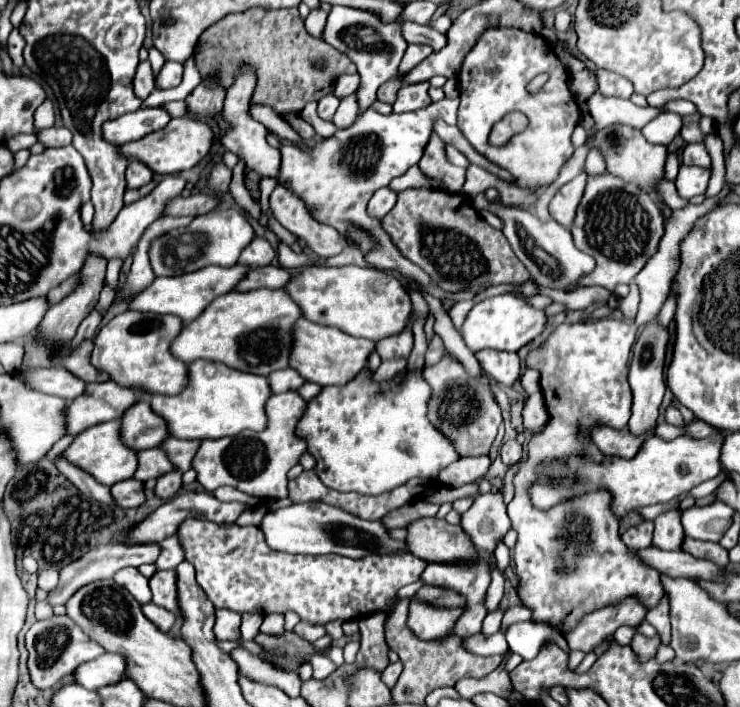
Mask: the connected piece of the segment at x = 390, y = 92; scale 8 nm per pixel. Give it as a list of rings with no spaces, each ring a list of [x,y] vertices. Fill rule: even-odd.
[[[394,80],[394,82],[386,82],[378,88],[378,100],[380,102],[388,102],[388,104],[394,104],[396,100],[396,92],[400,90],[400,80]]]

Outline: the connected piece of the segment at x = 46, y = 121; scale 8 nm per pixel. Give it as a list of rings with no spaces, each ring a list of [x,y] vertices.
[[[44,100],[40,106],[38,106],[38,110],[36,110],[36,114],[34,114],[34,126],[38,128],[38,130],[42,130],[42,128],[52,128],[54,126],[54,106],[52,106],[52,100]]]

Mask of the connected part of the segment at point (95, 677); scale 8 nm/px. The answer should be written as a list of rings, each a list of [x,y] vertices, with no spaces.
[[[106,652],[100,658],[82,664],[74,672],[74,678],[88,690],[116,684],[118,680],[126,678],[126,658],[118,652]]]

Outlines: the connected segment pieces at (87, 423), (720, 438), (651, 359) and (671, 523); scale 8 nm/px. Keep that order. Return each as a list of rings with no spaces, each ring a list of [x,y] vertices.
[[[112,380],[88,384],[86,392],[70,402],[66,410],[66,430],[68,434],[80,434],[94,424],[120,420],[112,416],[124,416],[130,406],[144,398],[146,392],[142,392],[142,388],[122,388]]]
[[[712,434],[704,440],[696,440],[690,436],[680,436],[674,440],[662,440],[660,436],[650,436],[644,440],[644,446],[632,460],[606,456],[602,464],[596,464],[592,458],[570,458],[566,464],[546,464],[540,474],[540,482],[530,490],[532,504],[540,510],[548,510],[550,506],[590,492],[606,488],[612,492],[612,512],[622,518],[626,512],[650,506],[650,504],[666,504],[680,494],[690,492],[694,486],[716,478],[724,468],[720,462],[720,448],[724,444],[724,434]]]
[[[648,322],[644,332],[640,334],[640,338],[634,344],[634,356],[630,362],[630,388],[634,394],[634,402],[632,402],[632,418],[628,422],[628,430],[634,436],[642,436],[646,432],[656,430],[658,424],[658,408],[662,404],[664,398],[664,356],[666,356],[666,344],[668,344],[668,330],[656,326],[656,322]]]
[[[672,506],[664,514],[660,514],[656,520],[654,530],[654,546],[662,550],[680,550],[684,540],[684,530],[680,524],[680,508]]]

